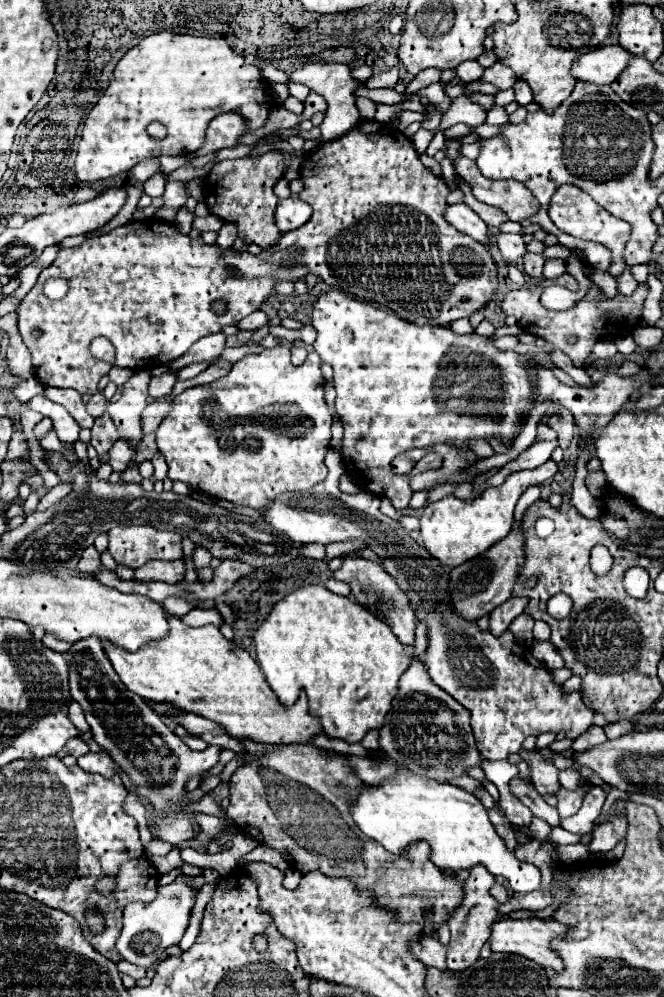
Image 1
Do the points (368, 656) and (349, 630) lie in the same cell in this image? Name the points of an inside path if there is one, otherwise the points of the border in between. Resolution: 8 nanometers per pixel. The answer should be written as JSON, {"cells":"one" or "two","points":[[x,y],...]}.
{"cells":"one","points":[[375,647]]}

